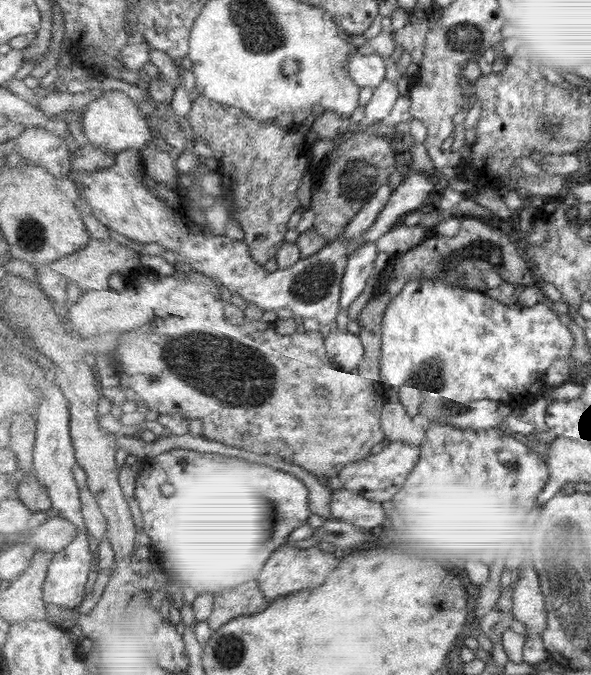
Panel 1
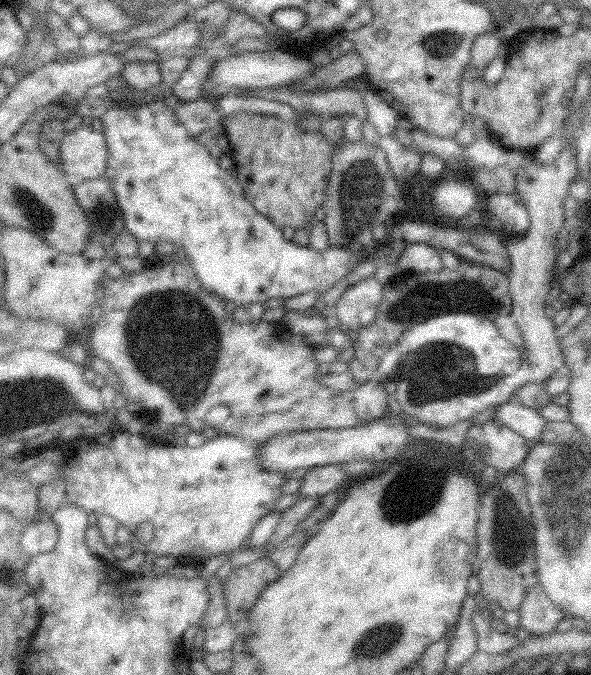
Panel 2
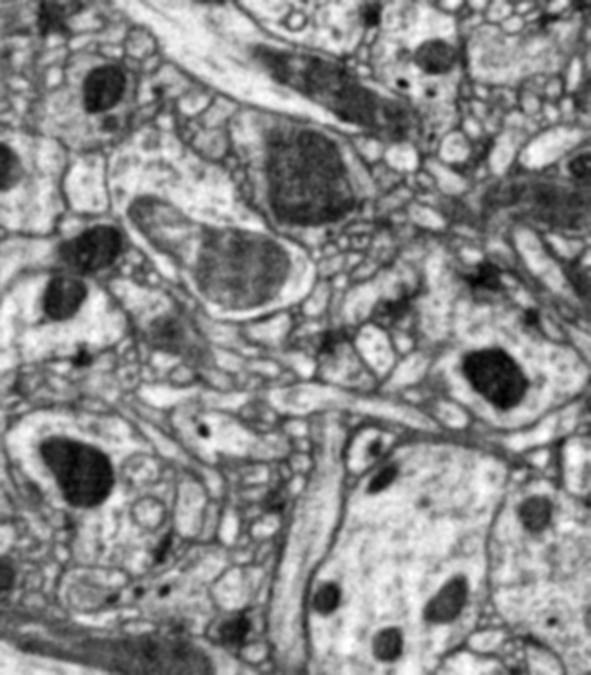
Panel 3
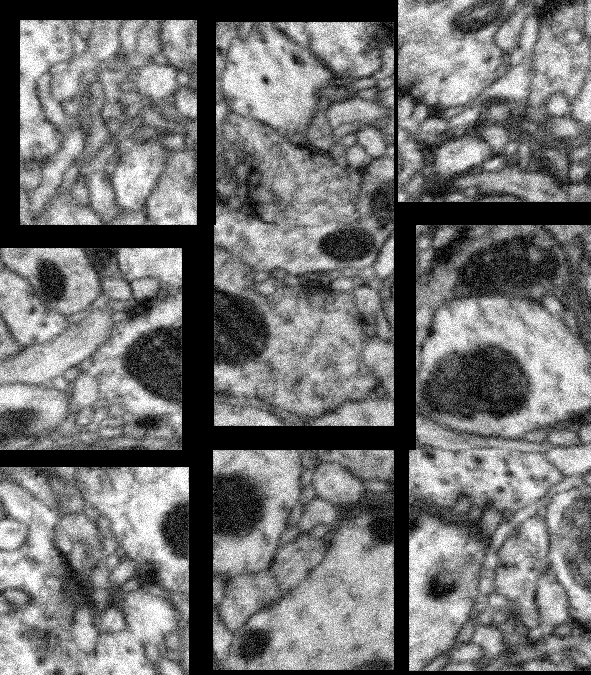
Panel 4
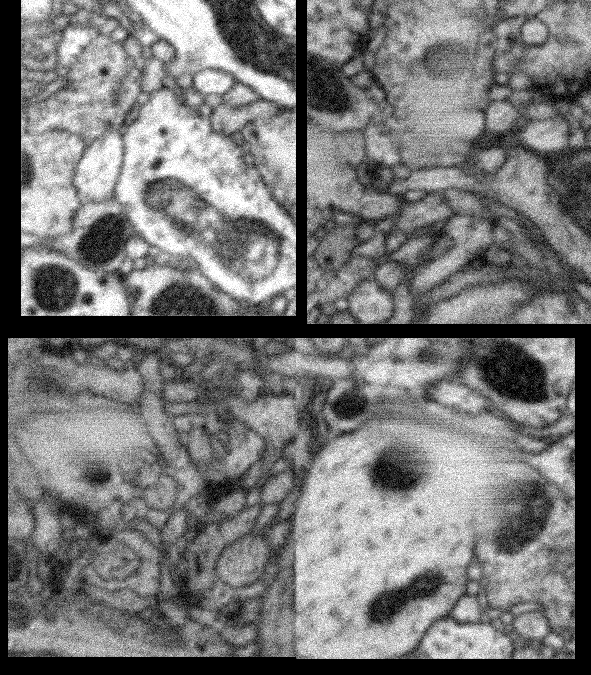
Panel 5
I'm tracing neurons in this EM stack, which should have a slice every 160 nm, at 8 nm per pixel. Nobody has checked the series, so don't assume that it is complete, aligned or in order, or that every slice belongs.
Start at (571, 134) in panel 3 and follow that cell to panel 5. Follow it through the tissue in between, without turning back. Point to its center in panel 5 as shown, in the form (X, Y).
(549, 137)

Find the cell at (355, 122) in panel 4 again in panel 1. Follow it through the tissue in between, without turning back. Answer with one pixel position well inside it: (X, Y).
(369, 71)

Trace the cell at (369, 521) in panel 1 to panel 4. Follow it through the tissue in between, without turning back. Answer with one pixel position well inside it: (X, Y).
(332, 482)

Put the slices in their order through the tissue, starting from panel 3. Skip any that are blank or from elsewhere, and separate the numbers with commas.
3, 5, 2, 4, 1

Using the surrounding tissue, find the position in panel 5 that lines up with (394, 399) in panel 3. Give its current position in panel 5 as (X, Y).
(362, 365)

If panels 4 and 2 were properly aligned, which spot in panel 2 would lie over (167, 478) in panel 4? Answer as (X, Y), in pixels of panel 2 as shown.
(173, 476)

